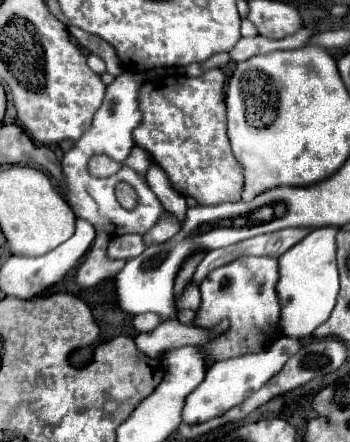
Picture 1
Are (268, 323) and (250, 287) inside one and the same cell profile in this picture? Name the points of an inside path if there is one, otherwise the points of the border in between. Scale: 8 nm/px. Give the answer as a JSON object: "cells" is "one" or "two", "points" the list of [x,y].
{"cells":"one","points":[[259,306]]}

